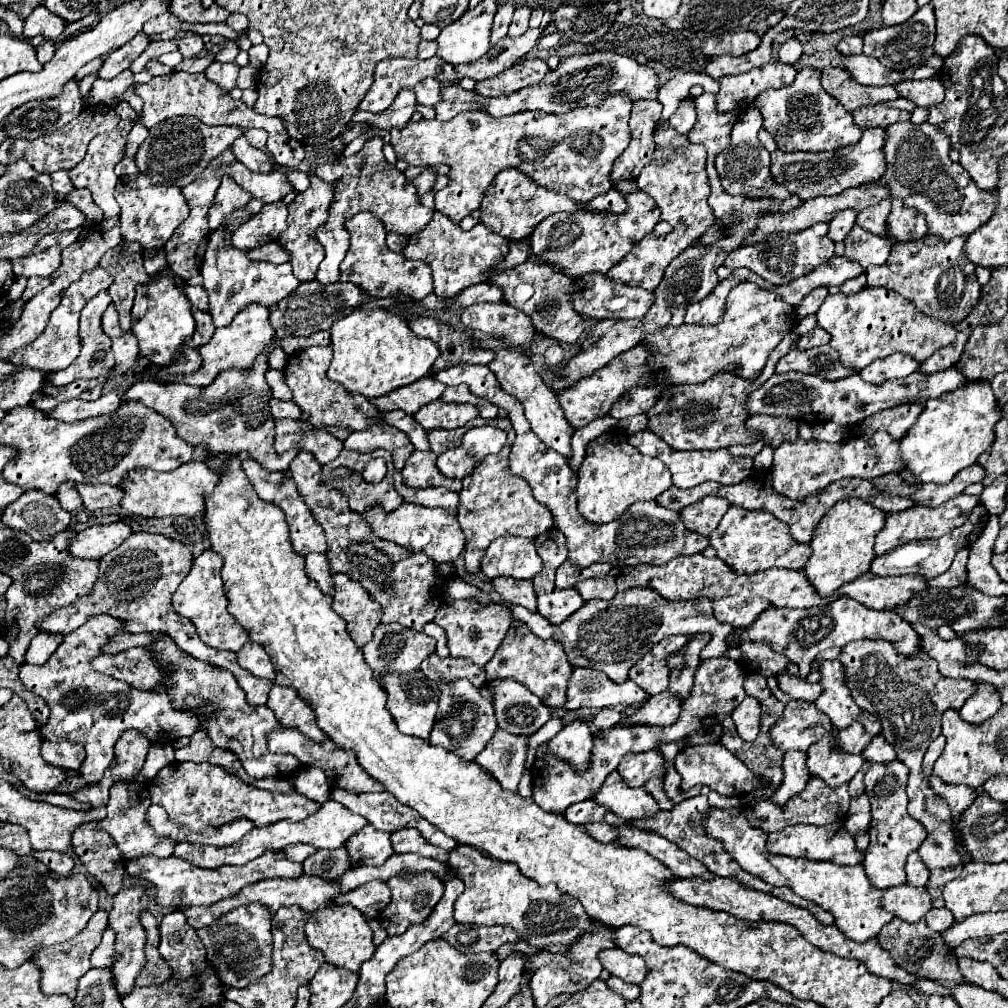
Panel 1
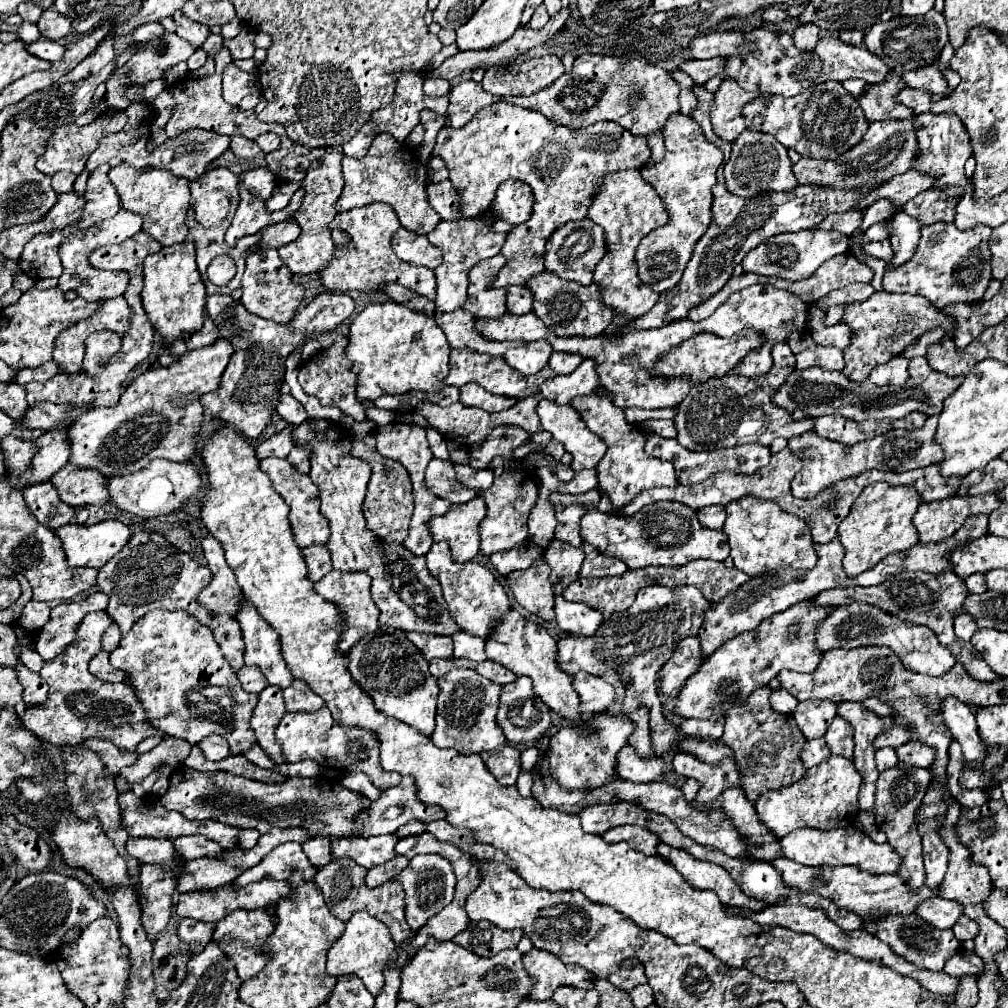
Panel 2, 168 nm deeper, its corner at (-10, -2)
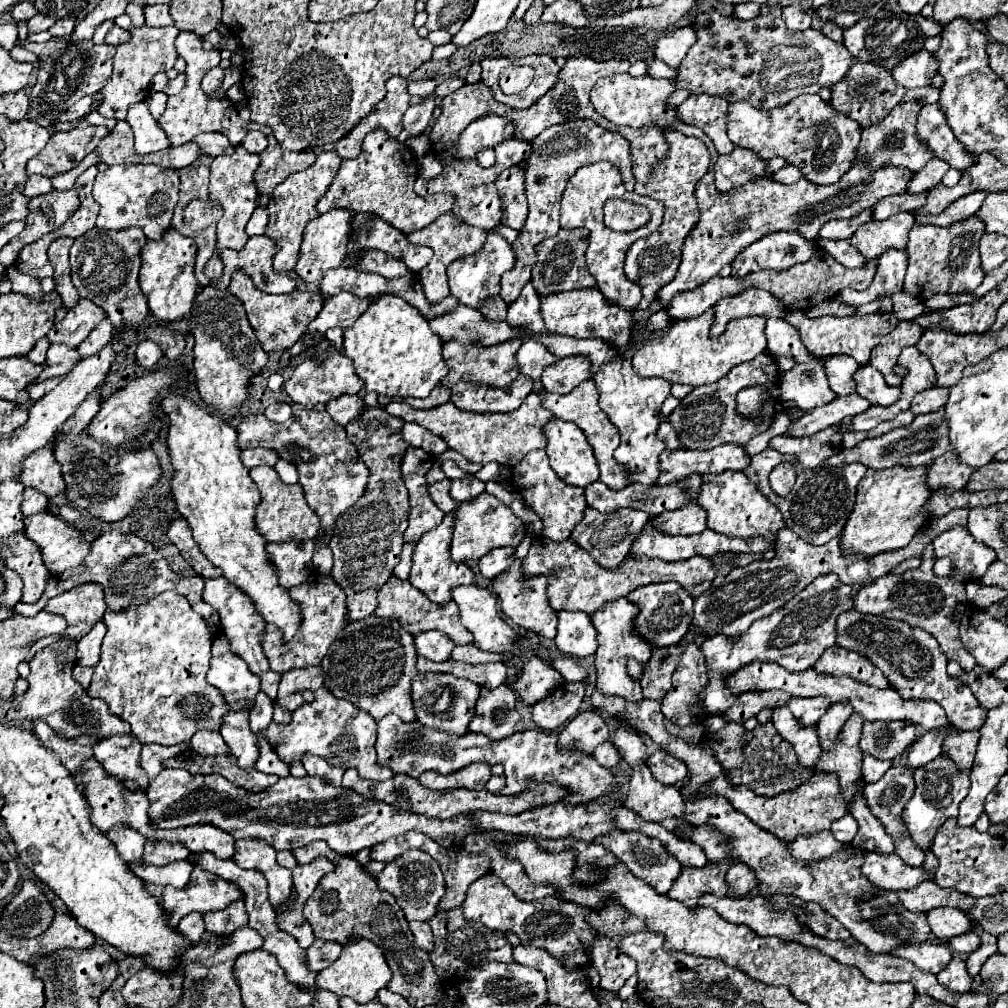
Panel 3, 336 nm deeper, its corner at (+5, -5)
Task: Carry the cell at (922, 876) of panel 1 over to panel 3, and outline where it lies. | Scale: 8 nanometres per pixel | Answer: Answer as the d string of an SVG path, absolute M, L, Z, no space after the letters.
M938 756L936 760L928 762L924 768L918 768L914 770L914 782L916 782L916 792L914 796L908 800L904 812L902 812L902 818L904 818L904 824L912 836L912 840L924 850L926 854L926 860L922 862L920 870L922 872L936 872L938 868L938 860L936 856L932 856L930 852L930 846L932 846L932 840L938 832L938 828L948 820L948 818L954 818L958 816L958 804L964 800L966 792L968 792L968 786L970 786L970 778L968 778L968 772L956 772L956 768L952 768L952 764L948 764L948 760L944 760L944 756Z

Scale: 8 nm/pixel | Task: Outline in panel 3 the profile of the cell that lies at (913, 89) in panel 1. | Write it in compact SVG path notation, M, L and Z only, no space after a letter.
M924 50L904 60L904 64L898 64L892 70L892 76L898 86L904 86L906 90L910 90L916 86L930 86L936 72L938 72L936 58Z

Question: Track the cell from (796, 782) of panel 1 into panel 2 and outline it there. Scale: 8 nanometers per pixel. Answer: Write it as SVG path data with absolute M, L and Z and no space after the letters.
M815 739L815 741L807 741L801 749L801 761L805 767L815 767L821 761L831 757L831 751L827 749L827 743L823 739Z

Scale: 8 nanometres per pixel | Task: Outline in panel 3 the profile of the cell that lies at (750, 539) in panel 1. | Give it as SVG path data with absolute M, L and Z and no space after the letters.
M722 472L712 476L702 476L704 488L700 492L700 506L708 512L708 528L714 532L720 532L728 538L754 538L760 536L766 542L770 542L772 550L776 550L778 532L786 528L780 510L768 502L752 484L748 484L748 478L742 472Z

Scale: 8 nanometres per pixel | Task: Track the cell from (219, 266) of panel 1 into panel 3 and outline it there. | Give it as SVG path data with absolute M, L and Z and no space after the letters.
M236 146L236 152L232 156L220 156L214 158L210 170L210 196L216 196L216 200L222 204L224 208L224 216L218 222L218 240L216 240L216 248L232 248L232 250L240 250L248 236L244 232L246 222L250 220L254 208L256 208L256 184L254 184L254 170L260 164L260 158L256 154L246 152L242 146Z

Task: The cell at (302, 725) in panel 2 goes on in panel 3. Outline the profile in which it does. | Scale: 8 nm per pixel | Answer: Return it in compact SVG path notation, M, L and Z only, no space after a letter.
M326 688L316 690L312 702L304 702L296 712L292 712L292 720L288 724L272 722L266 728L266 738L286 764L314 754L322 756L332 766L340 766L344 770L354 768L358 770L360 778L374 782L384 782L394 776L388 766L378 766L376 762L376 720L368 716L368 712L356 708L352 702L332 696L332 692Z

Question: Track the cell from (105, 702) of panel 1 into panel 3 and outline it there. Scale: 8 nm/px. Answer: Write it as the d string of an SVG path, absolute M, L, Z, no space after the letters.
M62 638L60 642L54 642L46 646L44 650L36 652L36 656L30 660L30 676L28 676L28 690L26 694L12 702L6 718L10 724L30 724L34 720L44 720L60 738L74 738L80 734L88 736L126 736L130 732L128 724L120 720L118 716L110 714L110 708L100 698L90 698L88 692L76 684L72 678L72 668L76 664L76 638Z

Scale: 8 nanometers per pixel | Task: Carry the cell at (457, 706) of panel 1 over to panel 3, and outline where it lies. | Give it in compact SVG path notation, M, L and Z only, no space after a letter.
M418 674L412 682L412 700L416 710L416 720L432 730L442 730L446 734L466 734L468 724L474 716L474 706L480 696L480 686L458 678L454 674Z

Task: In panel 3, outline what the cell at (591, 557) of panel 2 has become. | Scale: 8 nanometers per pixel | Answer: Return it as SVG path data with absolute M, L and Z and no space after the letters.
M586 508L584 518L580 520L580 524L576 524L570 538L582 549L592 554L592 558L602 568L614 570L628 556L628 546L632 546L632 536L636 536L636 532L640 532L640 528L646 524L648 518L650 516L646 512L640 512L634 508L620 508L618 512L612 512L612 514L602 514L602 512L596 512L594 508Z

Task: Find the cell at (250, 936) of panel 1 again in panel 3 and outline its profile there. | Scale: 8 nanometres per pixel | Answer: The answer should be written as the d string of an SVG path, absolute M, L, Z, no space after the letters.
M236 900L232 902L232 906L204 916L204 924L206 924L206 932L218 934L218 936L230 936L234 930L248 924L244 900Z

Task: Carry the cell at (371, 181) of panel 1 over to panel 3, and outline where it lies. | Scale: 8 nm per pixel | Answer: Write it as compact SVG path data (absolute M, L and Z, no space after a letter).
M374 130L366 134L362 152L354 160L342 160L338 174L328 188L328 192L318 202L318 210L326 212L330 208L346 210L370 210L378 218L386 220L404 234L428 226L438 216L452 208L452 196L428 196L428 200L416 196L414 182L418 178L418 160L406 144L388 138L384 130Z

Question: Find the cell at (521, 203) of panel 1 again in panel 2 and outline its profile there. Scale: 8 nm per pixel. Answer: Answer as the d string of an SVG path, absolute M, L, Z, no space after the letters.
M509 179L499 185L493 201L493 209L503 221L519 225L531 217L533 203L535 199L531 187L523 181Z

